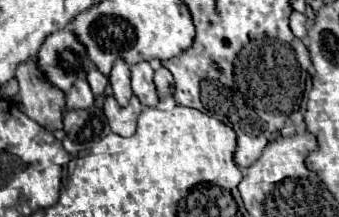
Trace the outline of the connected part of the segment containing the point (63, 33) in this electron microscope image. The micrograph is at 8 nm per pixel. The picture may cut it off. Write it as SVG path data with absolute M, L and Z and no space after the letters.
M69 28L51 34L41 46L37 60L39 68L49 76L51 84L63 92L67 92L77 78L85 78L87 70L91 68L85 46Z

